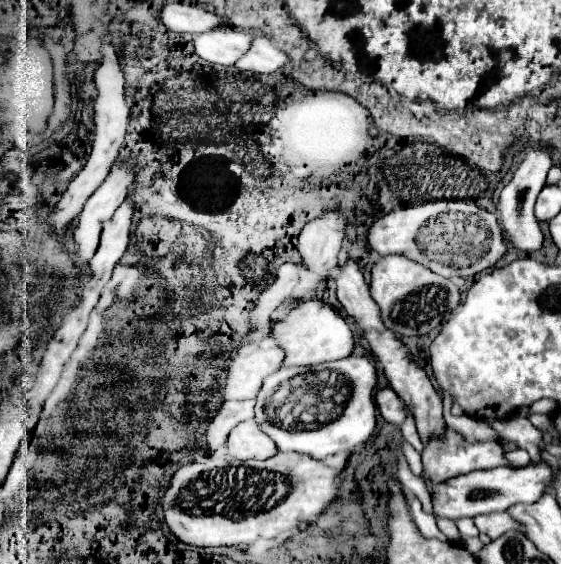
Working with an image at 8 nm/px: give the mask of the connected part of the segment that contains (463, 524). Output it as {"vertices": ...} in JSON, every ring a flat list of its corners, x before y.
{"vertices":[[458,519,458,521,456,521,456,525,458,525,458,531,460,531,462,539,479,536,479,530,474,527,472,519]]}

